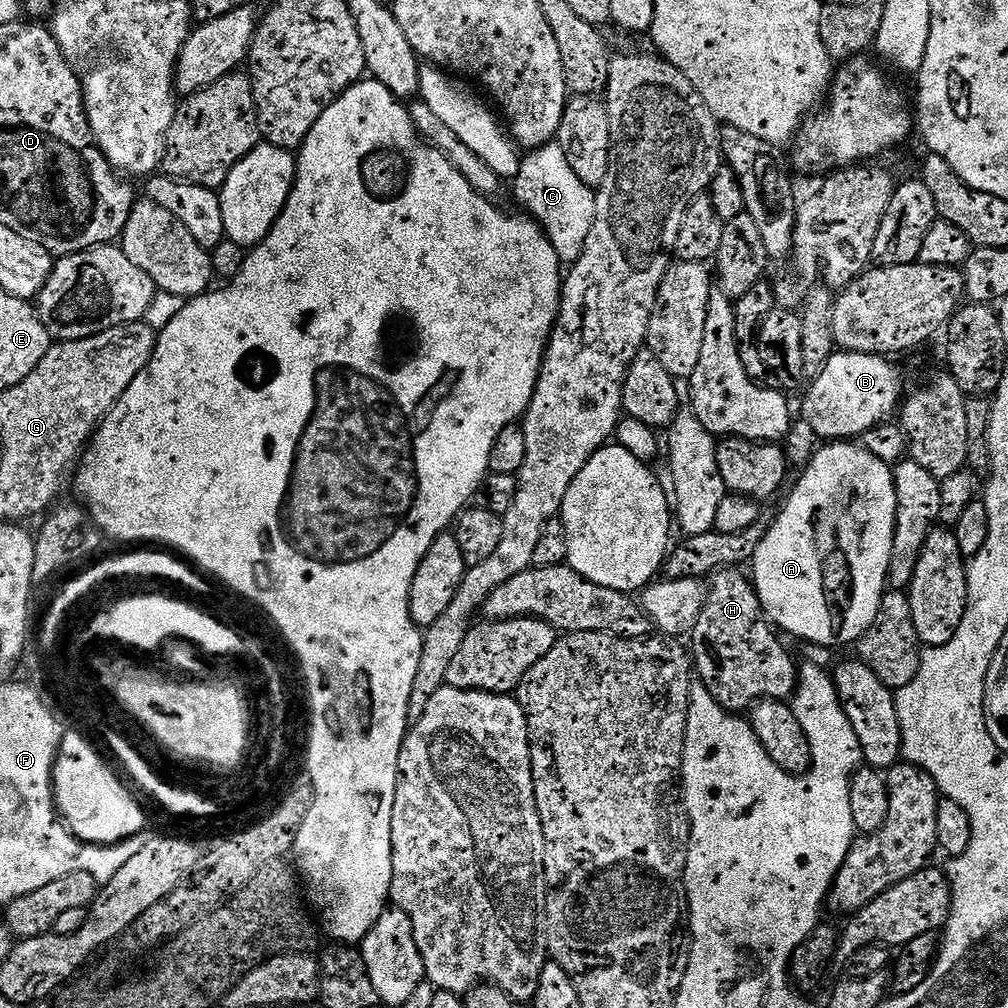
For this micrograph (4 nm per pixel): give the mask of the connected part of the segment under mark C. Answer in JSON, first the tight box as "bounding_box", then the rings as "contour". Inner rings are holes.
{"bounding_box":[514,143,596,266],"contour":[[[559,143],[531,149],[521,159],[514,184],[517,198],[524,203],[523,211],[548,235],[550,246],[554,246],[560,261],[568,266],[575,264],[586,246],[586,238],[590,238],[590,226],[594,226],[596,192],[588,188],[574,170],[570,170],[568,156]]]}

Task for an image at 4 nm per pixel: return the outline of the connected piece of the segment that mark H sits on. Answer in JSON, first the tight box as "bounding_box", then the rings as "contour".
{"bounding_box":[690,567,798,714],"contour":[[[730,567],[711,577],[704,609],[690,634],[690,655],[699,683],[705,684],[708,693],[733,714],[751,709],[758,700],[787,701],[796,690],[798,675],[797,662],[780,645],[781,637],[760,607],[755,584],[740,572]]]}

